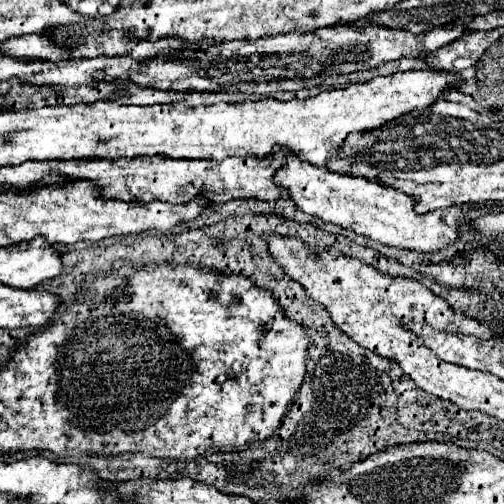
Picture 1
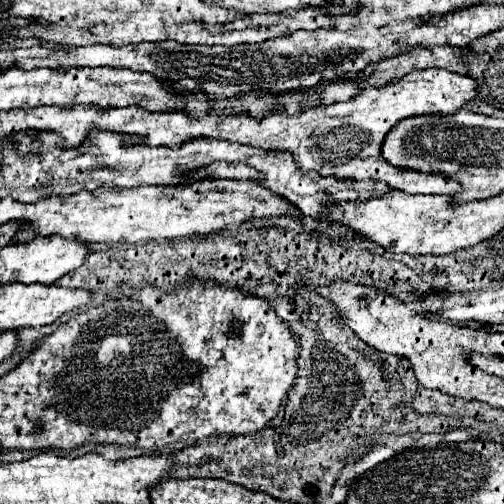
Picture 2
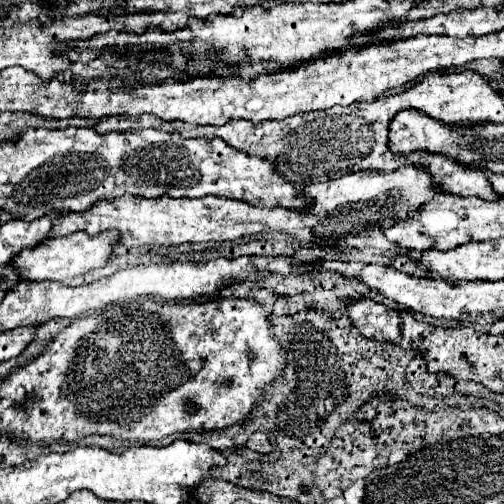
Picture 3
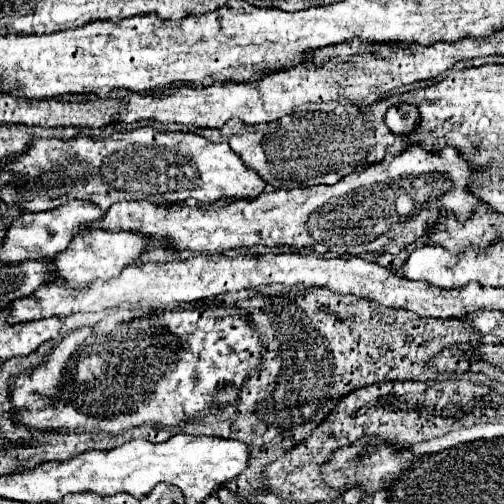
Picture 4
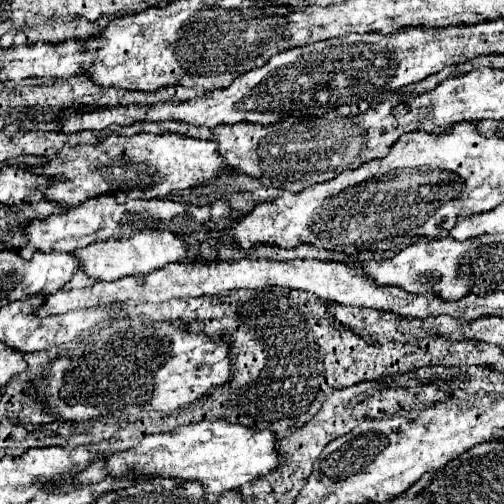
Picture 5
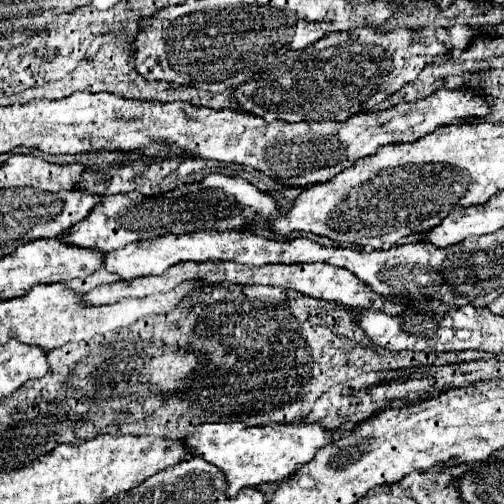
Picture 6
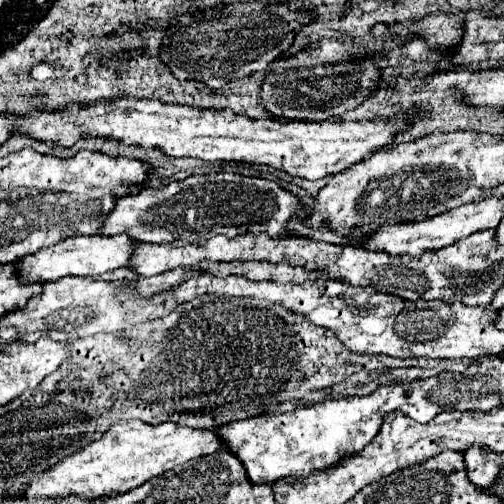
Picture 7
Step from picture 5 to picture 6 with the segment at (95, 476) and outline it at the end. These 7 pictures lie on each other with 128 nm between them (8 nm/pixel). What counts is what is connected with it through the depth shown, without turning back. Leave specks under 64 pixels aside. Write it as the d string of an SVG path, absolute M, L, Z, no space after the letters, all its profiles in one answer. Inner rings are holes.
M344 418L342 426L326 430L320 422L310 424L270 424L270 426L246 426L244 422L232 424L202 424L194 434L184 438L184 444L192 450L194 456L202 456L210 464L216 464L224 470L228 480L228 496L236 496L240 488L260 486L266 482L280 482L302 464L310 462L318 450L334 444L340 438L352 434L352 428L346 428L350 420Z

